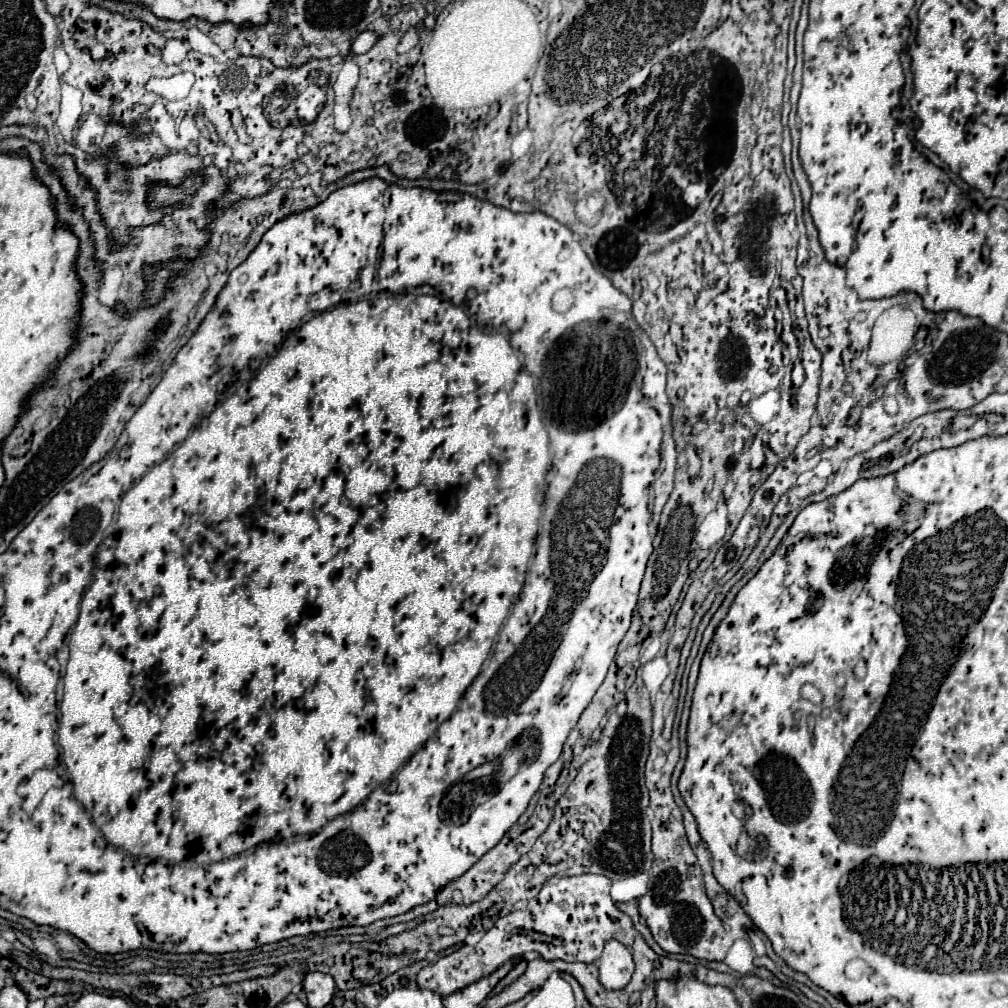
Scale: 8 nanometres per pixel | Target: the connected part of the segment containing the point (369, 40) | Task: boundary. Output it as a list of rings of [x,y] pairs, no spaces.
[[[365,30],[364,32],[360,32],[352,42],[350,52],[352,54],[364,54],[364,52],[368,52],[373,47],[377,39],[377,35],[372,31]]]

